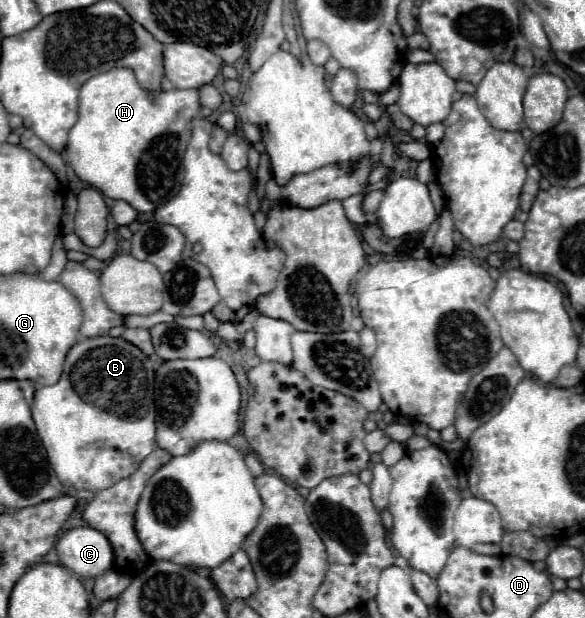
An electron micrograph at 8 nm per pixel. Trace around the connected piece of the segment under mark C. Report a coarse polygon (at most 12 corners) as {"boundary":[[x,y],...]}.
{"boundary":[[92,527],[62,533],[56,545],[64,567],[100,577],[114,551]]}

